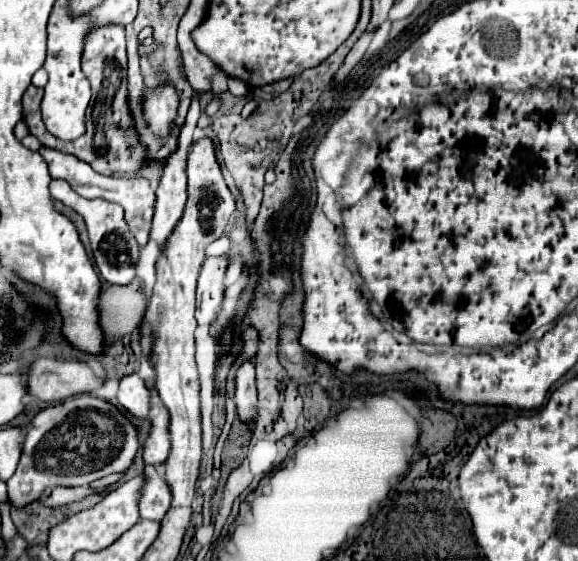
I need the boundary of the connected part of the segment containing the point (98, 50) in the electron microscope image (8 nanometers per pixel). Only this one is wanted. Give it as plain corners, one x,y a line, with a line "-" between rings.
101,27
89,33
89,41
85,43
83,53
83,71
91,83
91,103
85,115
87,131
83,137
75,141
61,141
53,137
41,119
41,99
43,89
31,85
23,95
23,121
29,131
41,141
41,145
57,149
61,153
71,153
81,161
89,163
101,175
115,173
133,173
145,163
145,151
137,141
137,133
133,131
133,121
127,109
127,57
125,57
125,29
123,27

